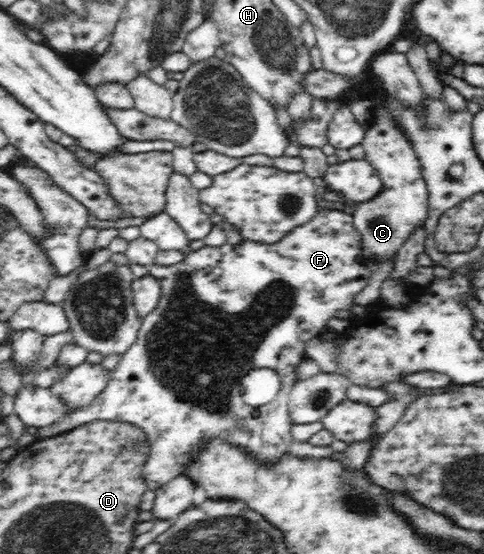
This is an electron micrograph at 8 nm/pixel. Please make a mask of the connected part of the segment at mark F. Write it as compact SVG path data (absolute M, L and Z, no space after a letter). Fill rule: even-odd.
M320 210L318 215L315 215L311 222L304 224L302 227L297 227L291 231L283 240L273 245L259 244L257 242L241 242L239 245L231 246L228 243L221 245L221 247L203 246L199 250L193 250L189 255L185 256L180 263L171 266L159 266L157 264L149 267L149 275L159 280L161 284L161 299L157 303L157 307L151 311L147 317L142 318L141 327L138 332L138 339L136 343L122 355L116 368L112 370L111 379L104 387L104 390L97 395L97 397L88 405L78 410L65 413L63 417L59 417L55 423L47 425L47 427L38 428L38 435L36 437L49 438L57 434L61 434L75 427L79 427L85 423L91 423L95 420L105 421L119 421L125 423L132 423L140 427L146 435L146 439L150 443L150 455L147 463L143 465L143 478L145 479L147 489L155 491L163 484L172 481L175 477L181 476L183 469L187 467L187 463L191 461L191 451L199 447L201 441L211 439L211 437L218 437L221 441L227 443L235 443L235 447L243 447L255 457L261 465L273 465L279 461L279 457L283 457L285 453L289 453L291 447L292 435L291 416L288 410L288 401L291 389L297 380L295 369L307 357L304 352L304 346L307 341L311 339L321 338L327 333L327 321L335 315L339 309L350 309L353 305L354 297L363 291L367 285L368 279L371 279L373 268L370 263L364 262L361 259L361 244L359 231L353 224L352 215L347 215L343 211L326 211ZM257 367L267 367L267 369L275 369L279 373L281 380L281 389L276 397L261 407L252 407L243 403L241 393L241 379Z

